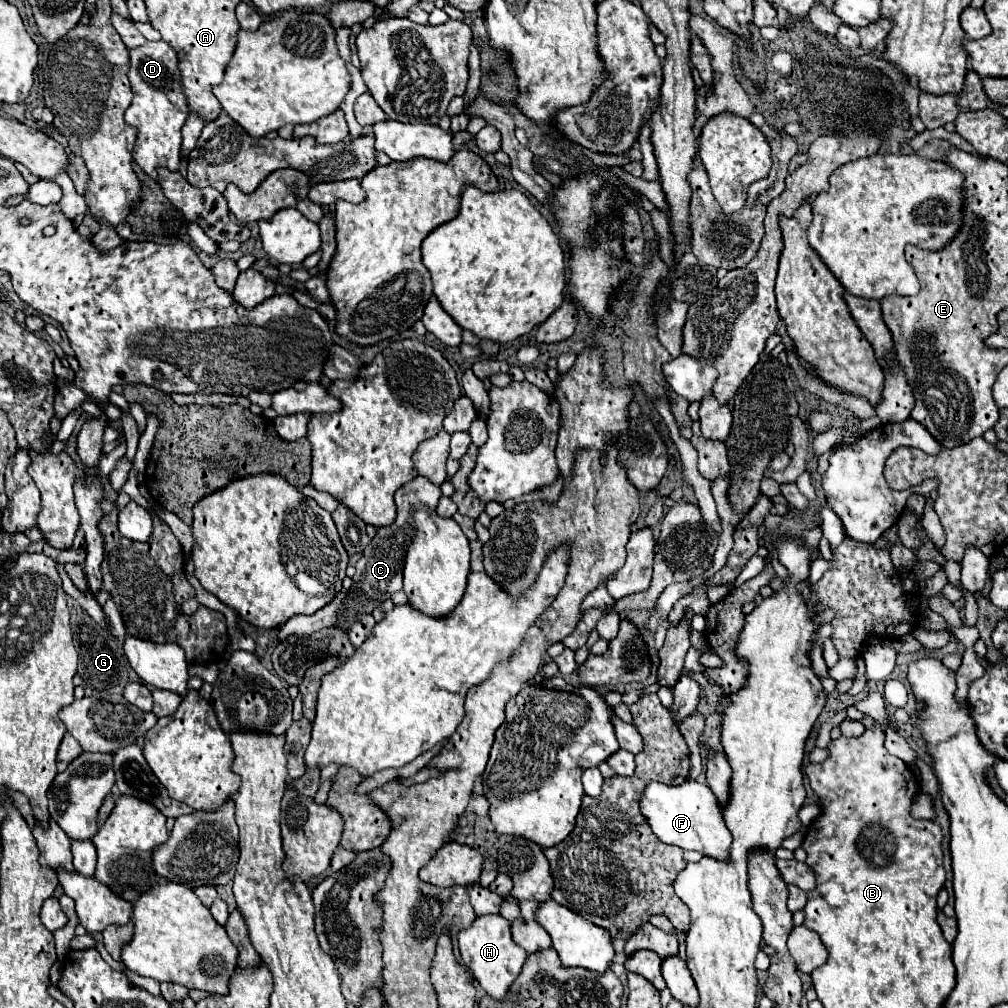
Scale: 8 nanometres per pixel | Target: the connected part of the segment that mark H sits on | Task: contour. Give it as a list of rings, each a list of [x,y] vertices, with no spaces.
[[[500,913],[498,915],[478,915],[470,927],[458,931],[458,945],[460,945],[462,961],[466,963],[466,967],[472,969],[482,989],[494,999],[506,997],[508,987],[518,977],[526,961],[526,955],[528,955],[520,945],[512,941],[510,921],[504,919]]]

